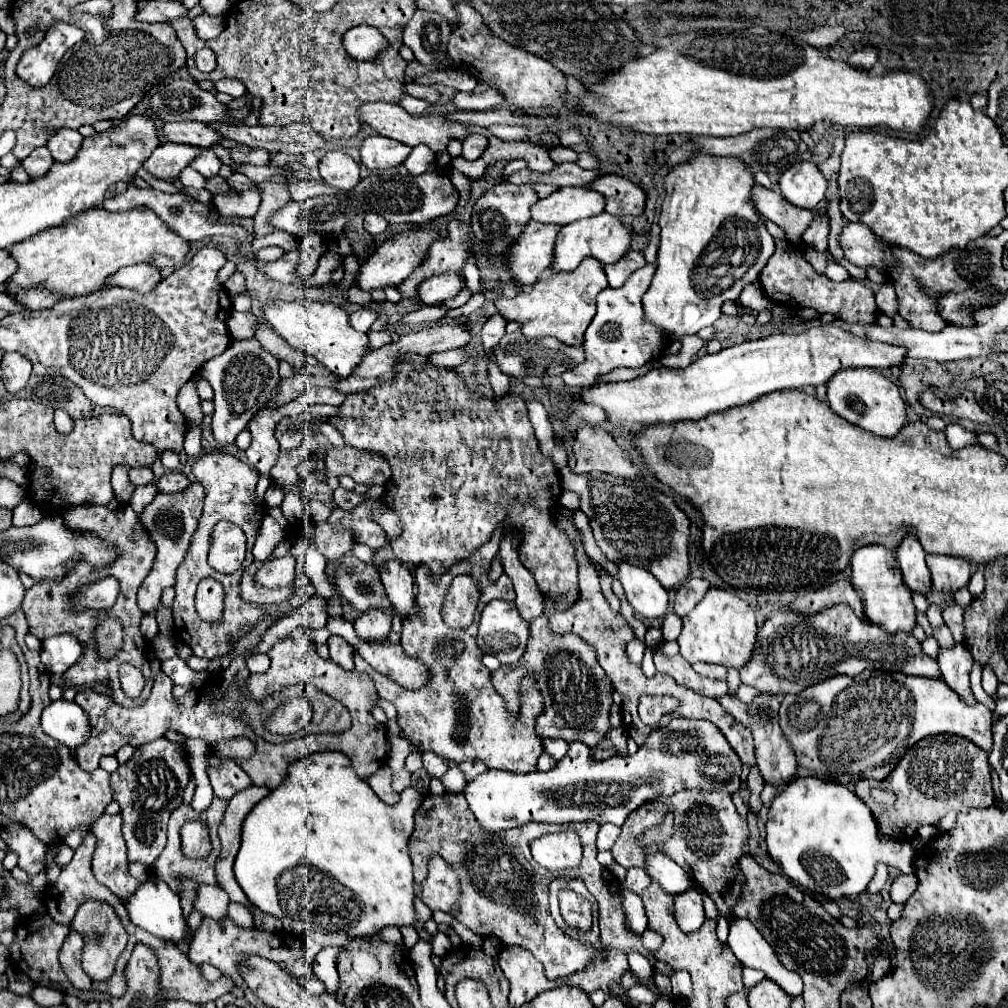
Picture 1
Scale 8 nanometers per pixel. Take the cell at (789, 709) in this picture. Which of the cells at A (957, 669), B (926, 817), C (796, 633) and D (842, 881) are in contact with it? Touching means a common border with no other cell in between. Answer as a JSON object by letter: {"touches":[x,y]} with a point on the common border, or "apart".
{"A":{"touches":[956,693]},"B":{"touches":[933,735]},"C":{"touches":[860,674]},"D":{"touches":[825,777]}}

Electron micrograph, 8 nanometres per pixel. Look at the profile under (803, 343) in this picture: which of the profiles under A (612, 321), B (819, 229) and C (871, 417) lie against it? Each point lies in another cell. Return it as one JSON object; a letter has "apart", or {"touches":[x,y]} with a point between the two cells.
{"A":{"touches":[588,386]},"B":"apart","C":{"touches":[855,367]}}

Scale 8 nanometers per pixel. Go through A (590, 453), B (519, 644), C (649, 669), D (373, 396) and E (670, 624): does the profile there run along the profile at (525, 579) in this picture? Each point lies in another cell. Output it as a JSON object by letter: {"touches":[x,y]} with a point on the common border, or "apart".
{"A":"apart","B":{"touches":[519,614]},"C":"apart","D":{"touches":[525,566]},"E":"apart"}

